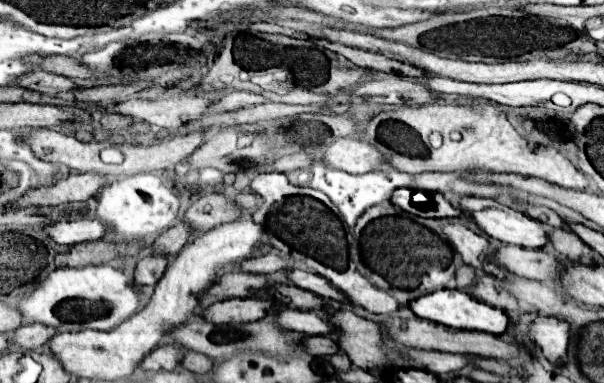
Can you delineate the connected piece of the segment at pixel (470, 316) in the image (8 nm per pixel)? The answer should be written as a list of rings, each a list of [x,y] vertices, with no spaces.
[[[436,290],[430,294],[424,294],[416,300],[412,300],[408,304],[408,308],[418,316],[418,318],[426,318],[430,322],[448,326],[448,328],[456,328],[456,330],[478,330],[478,332],[488,332],[488,334],[502,334],[508,326],[508,316],[494,306],[488,306],[472,296],[468,296],[462,290]]]

